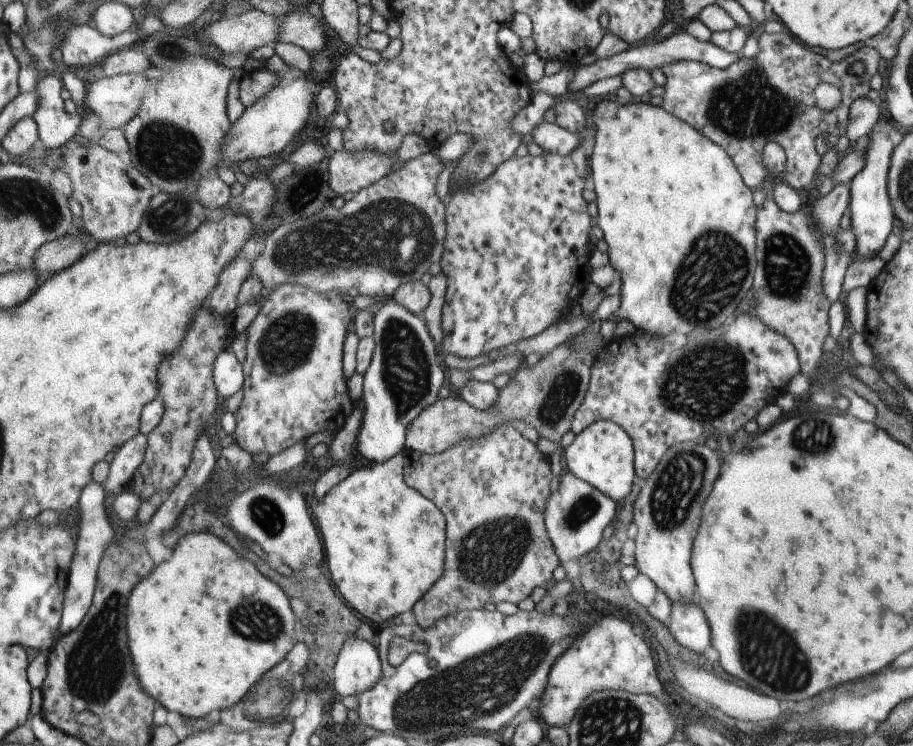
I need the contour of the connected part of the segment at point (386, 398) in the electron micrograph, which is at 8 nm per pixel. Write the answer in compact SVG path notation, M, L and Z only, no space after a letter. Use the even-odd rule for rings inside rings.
M389 298L372 310L372 327L374 349L362 374L363 411L355 438L356 450L371 463L389 460L403 452L407 426L426 406L437 399L437 390L443 384L445 376L439 366L441 359L437 354L437 347L427 332L422 316L409 312Z

